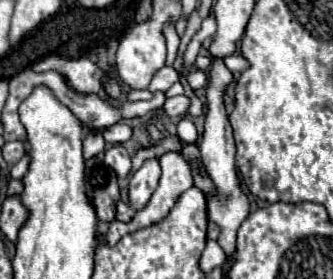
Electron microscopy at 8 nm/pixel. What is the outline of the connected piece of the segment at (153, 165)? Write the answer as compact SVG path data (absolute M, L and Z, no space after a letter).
M147 160L129 180L129 204L133 210L147 206L161 176L159 160Z

